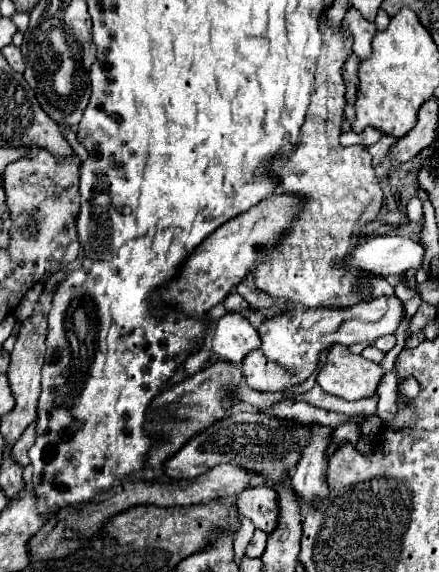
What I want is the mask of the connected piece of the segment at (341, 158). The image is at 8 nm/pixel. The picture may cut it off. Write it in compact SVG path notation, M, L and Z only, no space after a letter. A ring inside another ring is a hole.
M323 18L323 50L315 68L315 88L299 142L289 154L287 166L281 162L269 164L279 176L275 194L297 192L305 196L305 206L295 228L283 238L285 242L279 242L271 258L257 266L255 284L275 300L301 302L305 308L351 308L359 302L371 302L373 294L393 294L393 286L383 276L339 266L359 244L361 230L377 218L383 204L383 190L367 148L343 148L339 144L345 110L345 80L341 70L351 52L351 40L343 34L343 28L333 30Z

